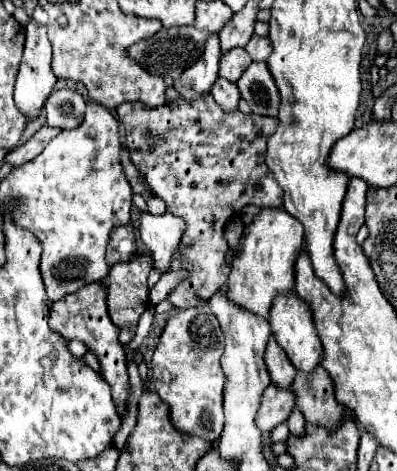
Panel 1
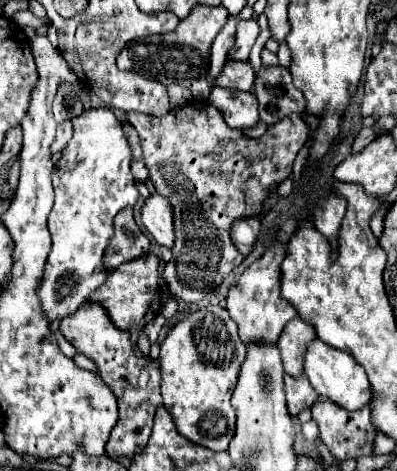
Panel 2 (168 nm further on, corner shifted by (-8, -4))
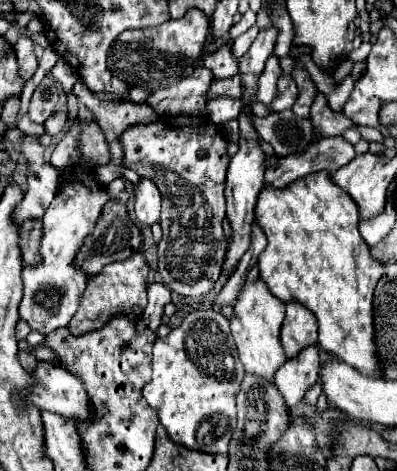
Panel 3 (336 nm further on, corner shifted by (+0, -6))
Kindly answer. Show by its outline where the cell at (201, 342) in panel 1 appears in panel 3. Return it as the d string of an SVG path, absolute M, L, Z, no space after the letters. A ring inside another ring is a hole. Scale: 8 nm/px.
M200 309L190 313L168 337L156 339L152 381L142 393L174 443L204 453L228 453L236 429L234 397L242 377L244 367L236 355L228 319L216 309Z

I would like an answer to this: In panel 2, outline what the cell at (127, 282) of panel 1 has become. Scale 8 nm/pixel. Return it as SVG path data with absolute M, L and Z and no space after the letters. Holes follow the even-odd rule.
M144 255L140 259L134 259L134 261L128 261L124 265L120 265L118 269L114 269L106 283L96 289L96 293L92 293L92 297L88 297L88 301L94 301L94 303L100 303L112 323L118 327L118 329L126 329L132 333L132 341L136 343L138 339L138 333L144 329L144 325L148 321L152 321L158 313L160 313L160 285L158 285L158 263L160 259L156 255Z

